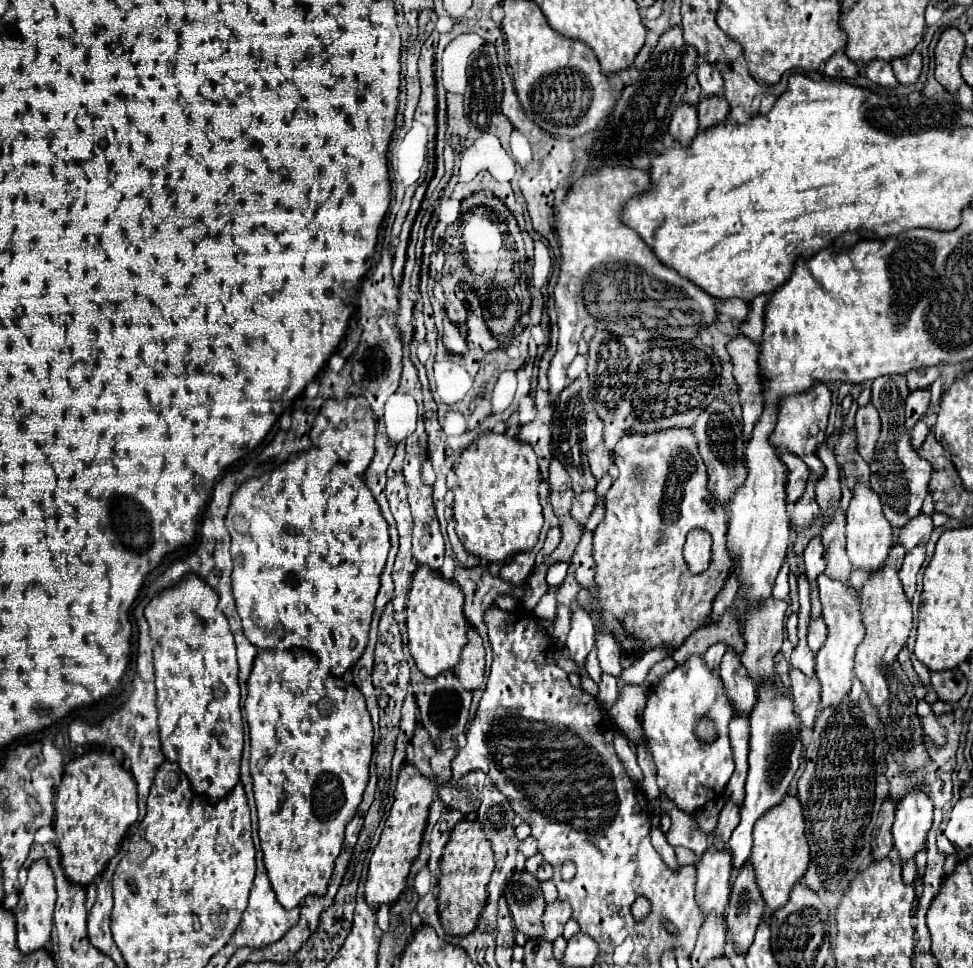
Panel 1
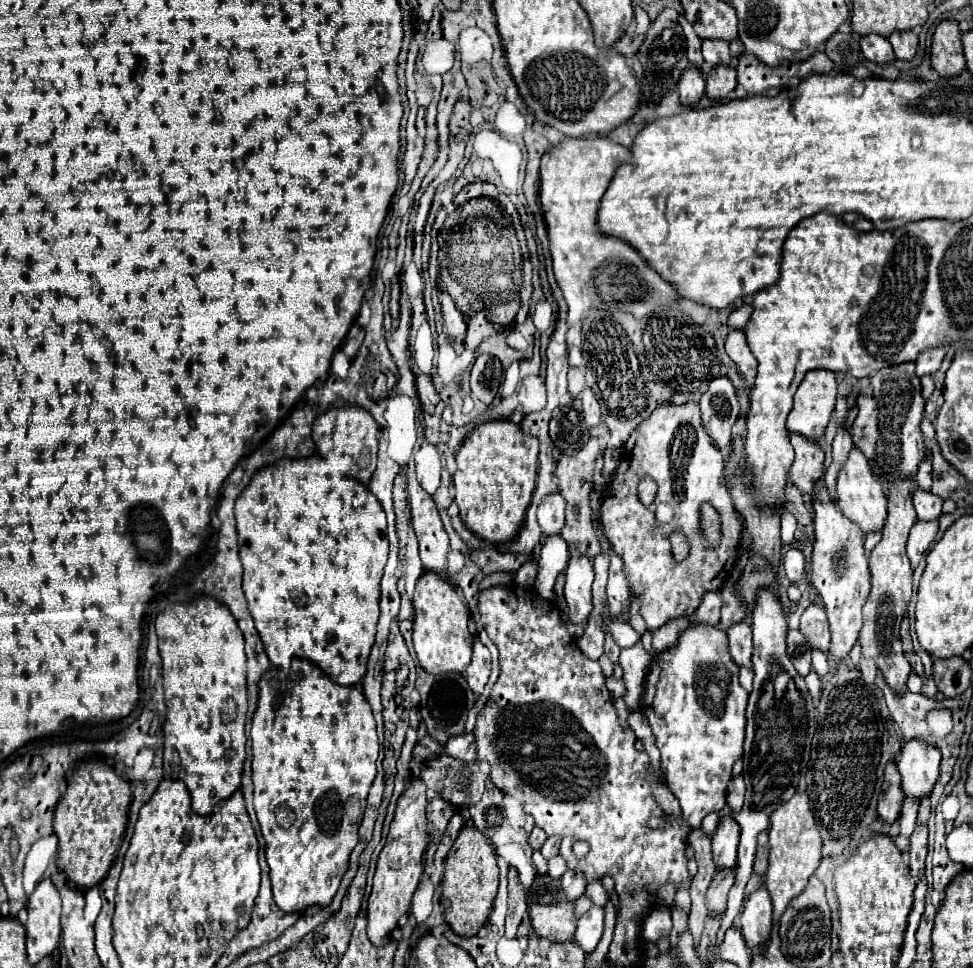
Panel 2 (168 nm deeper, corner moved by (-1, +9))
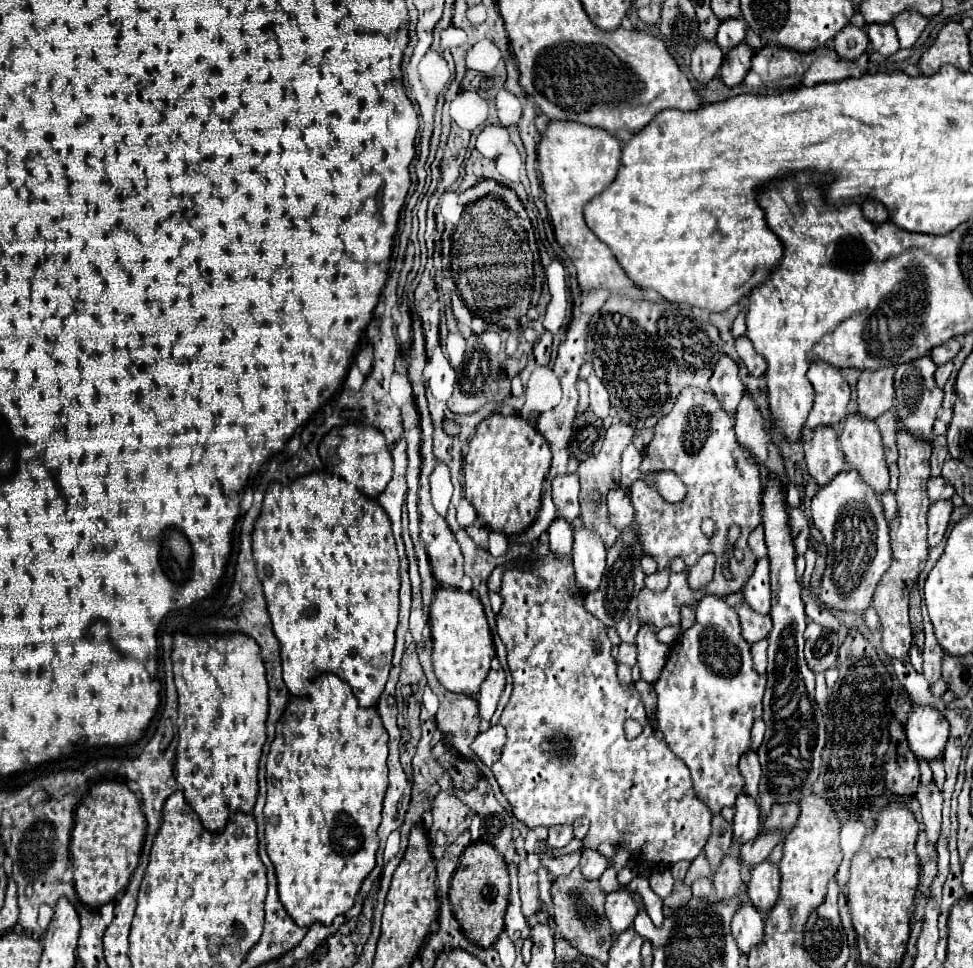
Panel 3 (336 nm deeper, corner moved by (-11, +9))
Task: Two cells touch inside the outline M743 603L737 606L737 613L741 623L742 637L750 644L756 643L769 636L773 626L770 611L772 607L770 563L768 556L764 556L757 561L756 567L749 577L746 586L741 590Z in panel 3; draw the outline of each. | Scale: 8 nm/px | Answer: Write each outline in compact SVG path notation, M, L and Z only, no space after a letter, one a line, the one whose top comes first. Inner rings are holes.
M768 556L757 561L746 586L741 590L743 602L757 613L769 614L772 607L770 563Z
M744 602L737 606L737 613L741 623L742 637L745 641L753 644L769 636L773 626L770 614L757 613L751 605Z

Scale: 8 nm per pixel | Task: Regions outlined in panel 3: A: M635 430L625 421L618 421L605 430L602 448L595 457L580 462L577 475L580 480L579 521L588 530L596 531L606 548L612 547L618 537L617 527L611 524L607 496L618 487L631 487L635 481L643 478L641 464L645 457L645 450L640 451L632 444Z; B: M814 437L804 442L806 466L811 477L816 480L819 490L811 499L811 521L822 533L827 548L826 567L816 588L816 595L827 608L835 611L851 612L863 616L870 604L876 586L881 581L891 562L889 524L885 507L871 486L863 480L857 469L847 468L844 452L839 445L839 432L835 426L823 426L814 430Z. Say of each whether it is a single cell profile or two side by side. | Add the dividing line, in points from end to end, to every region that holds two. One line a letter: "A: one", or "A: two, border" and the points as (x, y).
A: two, border (631, 441), (623, 449), (620, 458), (621, 485)
B: two, border (847, 469), (840, 471), (824, 486), (819, 488)

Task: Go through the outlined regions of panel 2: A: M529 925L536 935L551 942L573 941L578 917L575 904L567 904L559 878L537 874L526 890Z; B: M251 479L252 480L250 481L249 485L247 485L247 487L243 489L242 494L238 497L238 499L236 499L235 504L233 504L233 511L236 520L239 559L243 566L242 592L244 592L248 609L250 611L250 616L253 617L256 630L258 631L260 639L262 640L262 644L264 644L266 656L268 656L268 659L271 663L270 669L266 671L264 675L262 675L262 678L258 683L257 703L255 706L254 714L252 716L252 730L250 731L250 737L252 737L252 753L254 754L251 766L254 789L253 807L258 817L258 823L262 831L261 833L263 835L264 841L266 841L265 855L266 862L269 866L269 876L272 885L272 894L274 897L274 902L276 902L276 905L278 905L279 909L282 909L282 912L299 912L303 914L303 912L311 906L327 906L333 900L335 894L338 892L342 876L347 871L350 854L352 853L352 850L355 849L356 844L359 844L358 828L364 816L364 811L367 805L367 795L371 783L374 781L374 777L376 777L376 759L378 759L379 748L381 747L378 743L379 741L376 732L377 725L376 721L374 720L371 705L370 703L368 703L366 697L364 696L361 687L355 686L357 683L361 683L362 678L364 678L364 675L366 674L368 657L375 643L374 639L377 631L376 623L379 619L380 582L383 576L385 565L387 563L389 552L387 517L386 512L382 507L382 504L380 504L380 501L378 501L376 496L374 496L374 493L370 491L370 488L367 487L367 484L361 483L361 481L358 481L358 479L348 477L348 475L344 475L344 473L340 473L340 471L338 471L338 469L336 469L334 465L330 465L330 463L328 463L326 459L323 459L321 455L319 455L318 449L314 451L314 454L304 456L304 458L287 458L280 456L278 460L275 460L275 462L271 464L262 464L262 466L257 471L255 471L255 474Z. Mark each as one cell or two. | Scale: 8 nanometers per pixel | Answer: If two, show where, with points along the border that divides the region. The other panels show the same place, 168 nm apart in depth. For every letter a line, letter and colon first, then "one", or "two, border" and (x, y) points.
A: one
B: two, border (271, 666), (288, 668), (294, 657), (306, 658), (334, 681), (355, 685)

